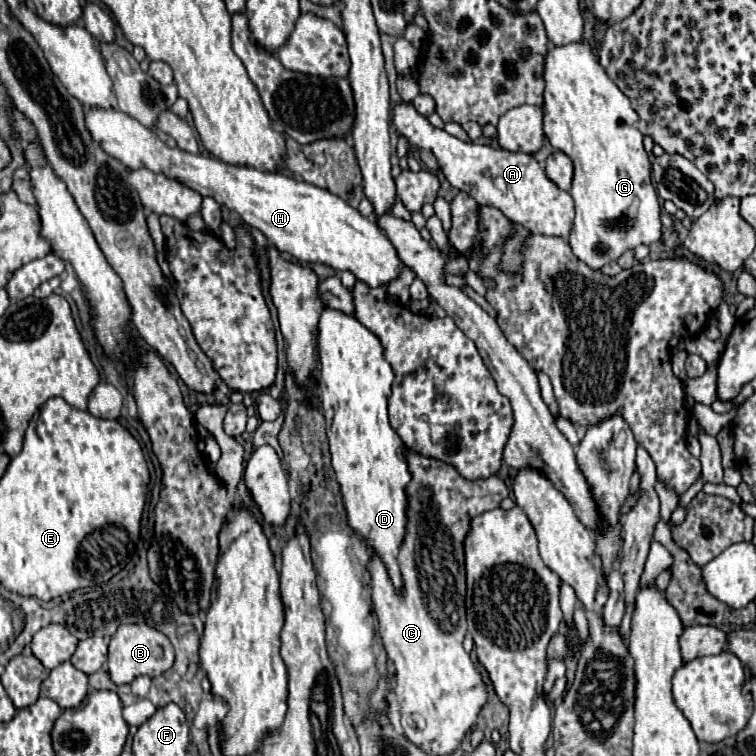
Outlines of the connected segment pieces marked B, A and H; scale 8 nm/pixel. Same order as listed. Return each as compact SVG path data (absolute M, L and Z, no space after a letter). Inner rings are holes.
M124 624L110 640L108 674L116 686L130 684L136 676L144 674L150 678L160 676L162 672L170 670L172 664L174 664L174 648L170 640L156 628L150 628L148 624Z
M404 102L400 106L396 106L392 120L394 120L396 130L410 144L416 144L418 148L430 148L434 152L434 156L438 158L440 170L446 174L446 180L454 188L470 194L480 206L494 206L494 208L498 208L508 220L512 220L514 224L526 228L532 234L560 236L560 238L568 238L570 236L572 224L574 224L574 202L572 202L572 196L566 190L560 190L546 176L546 172L540 168L540 164L530 154L524 154L524 152L508 152L508 150L502 150L502 148L496 148L494 150L494 148L484 146L484 144L468 144L468 142L462 142L462 140L450 136L444 130L436 130L422 114L416 112L416 108L412 104L404 104Z
M90 110L86 112L86 126L104 152L120 160L126 168L148 168L154 174L164 174L166 178L182 182L202 196L214 198L218 204L240 214L246 224L258 228L270 244L292 254L302 264L320 262L340 272L348 270L370 288L388 286L402 272L402 260L378 224L370 222L340 196L334 196L324 188L296 182L286 174L230 166L216 158L170 148L152 130L118 110Z

